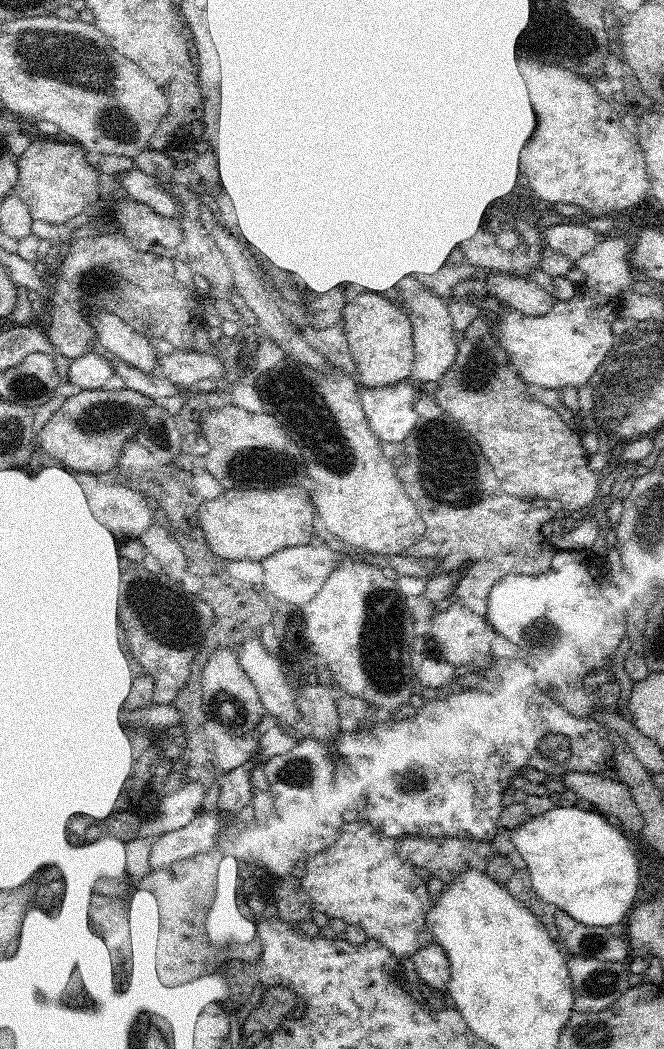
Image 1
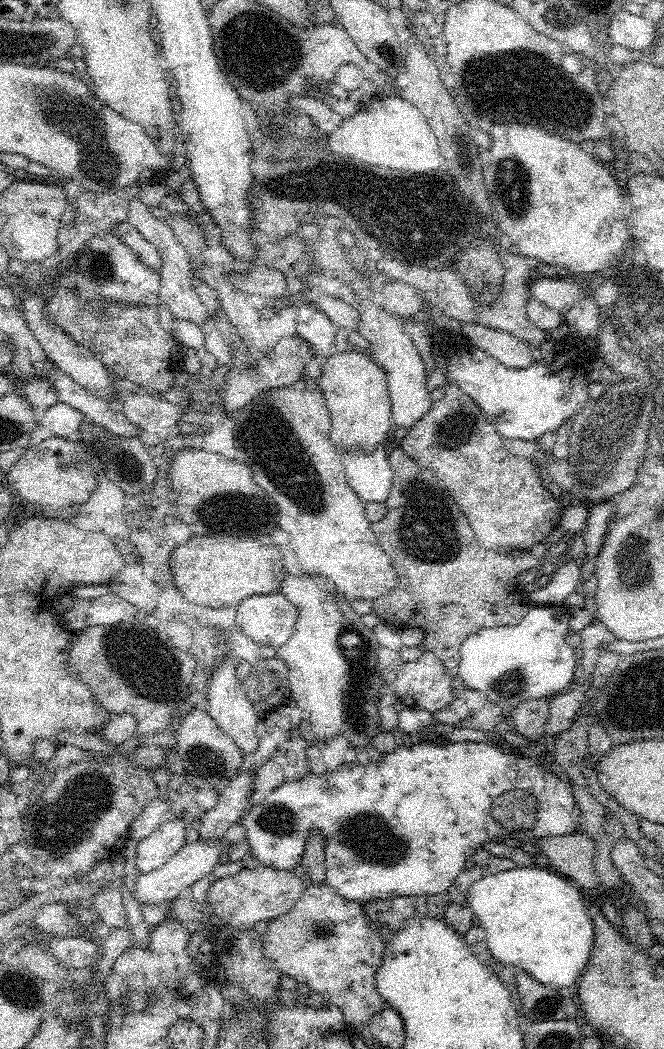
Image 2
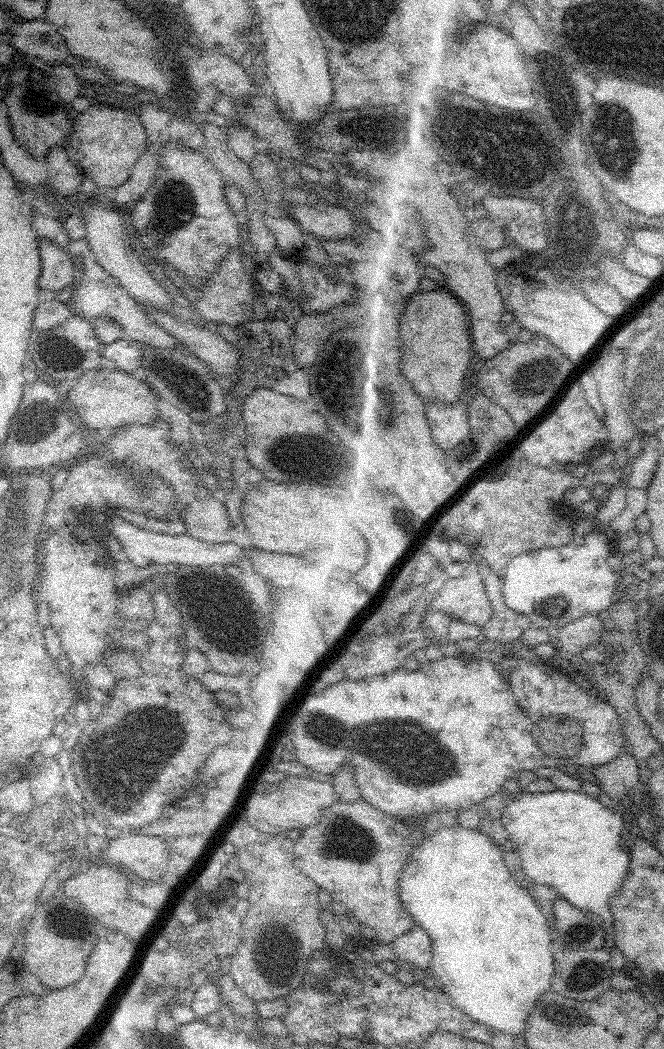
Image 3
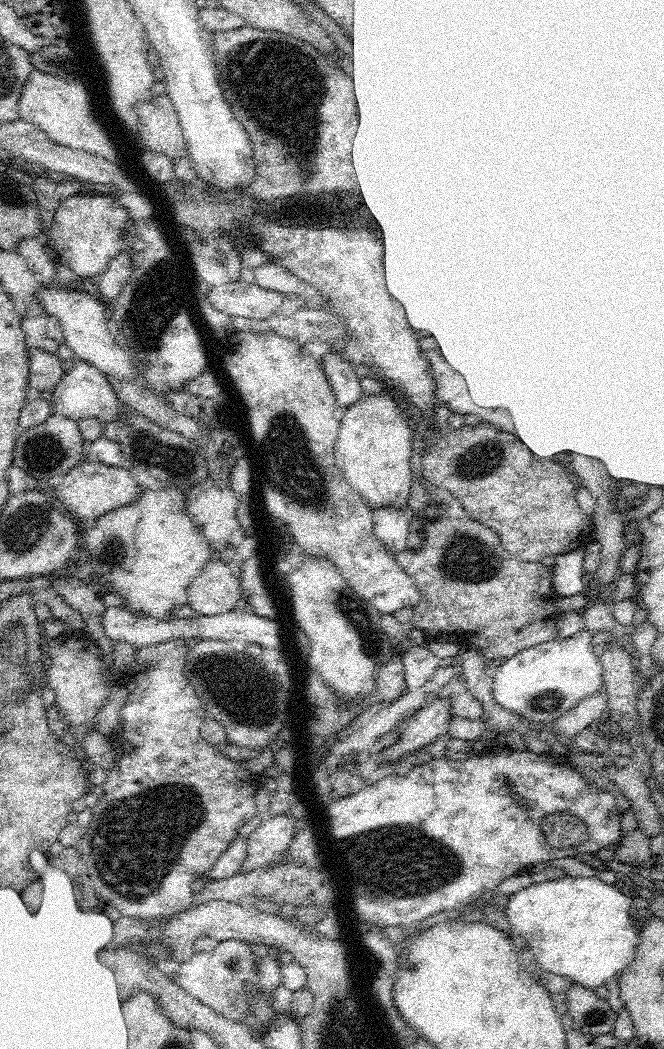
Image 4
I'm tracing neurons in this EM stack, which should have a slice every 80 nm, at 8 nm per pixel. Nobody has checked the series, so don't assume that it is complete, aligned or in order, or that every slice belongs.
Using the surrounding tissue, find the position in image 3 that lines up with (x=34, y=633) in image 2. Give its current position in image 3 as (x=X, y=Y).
(x=100, y=566)

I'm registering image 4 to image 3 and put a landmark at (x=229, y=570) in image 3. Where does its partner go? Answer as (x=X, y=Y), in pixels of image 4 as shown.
(x=237, y=641)

